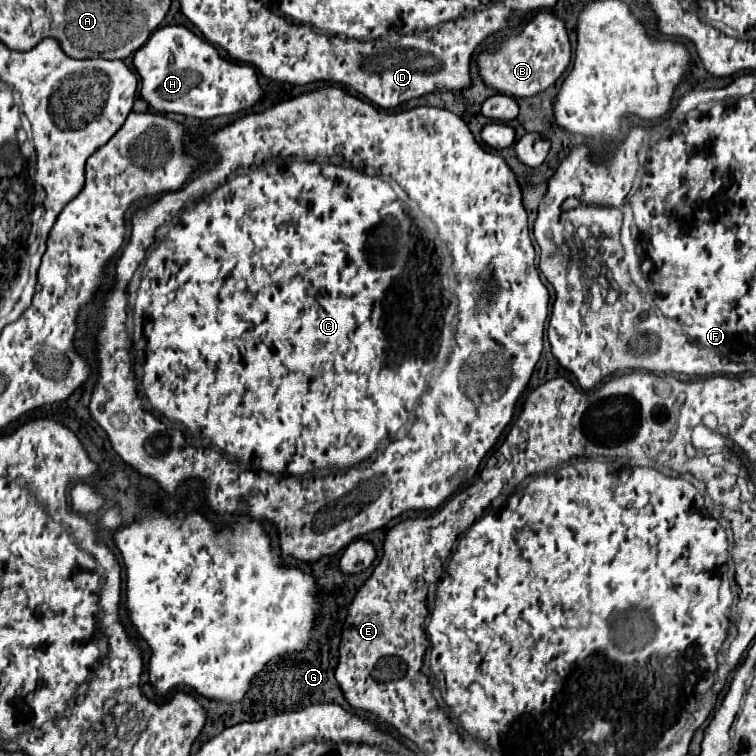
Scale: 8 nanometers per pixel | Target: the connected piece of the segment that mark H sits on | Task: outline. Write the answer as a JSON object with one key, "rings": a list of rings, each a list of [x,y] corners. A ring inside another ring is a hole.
{"rings":[[[185,26],[159,28],[145,46],[135,52],[133,64],[141,76],[141,96],[157,110],[193,118],[215,118],[253,108],[263,100],[253,66],[223,58],[213,44],[195,36]]]}

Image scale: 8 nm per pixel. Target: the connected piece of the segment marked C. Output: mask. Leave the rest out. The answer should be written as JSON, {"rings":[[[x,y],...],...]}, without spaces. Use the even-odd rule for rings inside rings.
{"rings":[[[329,86],[329,88],[321,88],[321,90],[315,90],[315,92],[309,92],[309,94],[301,94],[301,96],[297,96],[297,98],[291,98],[291,100],[285,100],[285,102],[279,102],[279,104],[277,104],[277,106],[273,106],[273,108],[269,108],[269,110],[265,110],[265,112],[261,112],[261,114],[249,114],[249,116],[243,116],[243,118],[239,118],[239,120],[235,120],[235,122],[233,122],[233,124],[229,124],[229,126],[227,126],[227,128],[223,128],[223,130],[219,130],[219,132],[215,132],[215,134],[211,134],[211,136],[209,136],[209,138],[207,138],[207,140],[205,140],[205,142],[207,142],[207,144],[209,144],[209,146],[211,146],[211,148],[213,148],[213,150],[217,150],[217,154],[219,154],[219,156],[221,156],[221,160],[219,160],[219,164],[217,164],[217,166],[215,166],[215,168],[213,168],[213,170],[209,170],[209,172],[207,172],[207,174],[199,174],[199,176],[197,176],[197,178],[195,178],[195,180],[193,180],[193,182],[191,182],[191,184],[187,184],[187,186],[185,186],[185,188],[181,188],[181,190],[177,190],[177,192],[167,192],[167,194],[163,194],[163,196],[161,196],[161,198],[159,198],[159,200],[157,200],[157,202],[155,202],[155,204],[153,204],[153,206],[149,206],[149,208],[147,208],[147,210],[141,210],[141,212],[137,212],[137,214],[135,214],[135,218],[133,218],[133,230],[131,230],[131,238],[129,238],[129,244],[127,244],[127,246],[125,246],[125,250],[123,250],[123,254],[121,254],[121,258],[119,258],[119,260],[117,260],[117,284],[115,284],[115,288],[113,288],[113,290],[111,290],[111,292],[109,292],[109,296],[107,296],[107,300],[105,300],[105,306],[103,306],[103,310],[101,310],[101,316],[99,316],[99,324],[97,324],[97,328],[99,328],[99,330],[97,330],[97,334],[95,334],[95,338],[97,338],[97,342],[99,342],[99,346],[97,346],[97,360],[99,360],[99,380],[97,380],[97,384],[95,384],[95,388],[93,388],[93,394],[91,394],[91,404],[89,404],[89,410],[91,410],[91,416],[93,416],[93,418],[95,418],[95,422],[97,422],[97,424],[99,424],[99,426],[101,426],[101,428],[103,428],[103,430],[105,430],[105,432],[107,432],[107,434],[109,434],[109,440],[111,440],[111,444],[113,444],[113,448],[115,448],[115,452],[117,452],[117,454],[119,454],[119,456],[121,456],[121,458],[123,458],[123,460],[125,460],[125,462],[127,462],[127,464],[131,464],[131,466],[133,466],[133,468],[135,468],[135,470],[137,470],[137,472],[139,472],[139,474],[143,474],[143,476],[149,476],[149,478],[153,478],[153,480],[155,480],[155,482],[157,482],[157,484],[159,484],[159,486],[161,486],[161,488],[163,488],[163,490],[165,490],[165,492],[169,492],[169,494],[173,494],[173,492],[175,492],[175,490],[177,490],[177,488],[179,488],[179,486],[181,486],[181,482],[185,482],[185,480],[189,480],[189,478],[197,478],[197,480],[201,480],[201,482],[203,482],[203,488],[205,488],[205,498],[207,498],[207,502],[209,502],[209,506],[211,506],[211,508],[213,508],[213,510],[215,510],[215,512],[219,512],[219,514],[229,514],[229,512],[241,512],[241,514],[247,514],[247,516],[249,516],[249,518],[253,518],[253,520],[261,520],[261,518],[265,518],[265,520],[271,520],[271,522],[273,522],[273,524],[275,524],[275,528],[277,528],[277,530],[279,530],[279,540],[281,540],[281,554],[289,554],[289,556],[295,556],[295,558],[299,558],[299,560],[303,560],[303,562],[315,562],[315,560],[319,560],[319,558],[321,558],[321,556],[331,556],[331,554],[337,554],[337,552],[339,552],[339,550],[341,550],[341,548],[345,548],[345,546],[347,546],[347,544],[349,544],[349,542],[353,542],[353,540],[355,540],[355,538],[359,538],[359,536],[365,536],[365,534],[367,534],[367,532],[373,532],[373,530],[377,530],[377,528],[381,528],[381,526],[385,526],[385,524],[387,524],[387,522],[389,522],[389,520],[393,520],[393,518],[397,518],[397,516],[401,516],[401,514],[403,514],[403,512],[409,512],[409,510],[417,510],[417,512],[419,512],[419,510],[433,510],[433,508],[439,508],[439,506],[441,506],[441,504],[443,504],[443,502],[445,502],[445,500],[447,500],[447,498],[449,498],[449,496],[451,496],[451,494],[453,494],[453,492],[455,492],[455,490],[457,490],[457,488],[459,488],[459,486],[463,486],[463,484],[467,484],[467,482],[469,482],[469,480],[471,480],[471,478],[473,478],[473,476],[475,476],[475,472],[477,472],[477,468],[479,468],[479,464],[481,464],[481,460],[483,460],[483,458],[485,458],[485,454],[487,454],[487,452],[489,452],[489,450],[491,450],[491,448],[493,448],[493,446],[495,446],[495,442],[497,442],[497,440],[499,440],[499,436],[501,436],[501,432],[503,432],[503,430],[505,430],[505,426],[507,426],[507,424],[509,424],[509,422],[511,422],[511,418],[513,418],[513,410],[515,410],[515,402],[517,402],[517,398],[519,398],[519,396],[521,396],[521,392],[523,392],[523,390],[525,390],[525,386],[527,386],[527,382],[529,382],[529,378],[531,378],[531,372],[533,372],[533,368],[535,368],[535,364],[537,364],[537,362],[539,362],[539,356],[541,356],[541,350],[543,350],[543,324],[545,324],[545,318],[547,318],[547,312],[549,312],[549,292],[547,292],[547,288],[545,288],[545,284],[543,284],[543,282],[541,282],[541,280],[539,280],[539,272],[537,272],[537,268],[535,268],[535,248],[533,248],[533,242],[531,242],[531,238],[529,238],[529,228],[527,228],[527,212],[525,212],[525,208],[523,208],[523,202],[521,202],[521,188],[519,188],[519,182],[517,182],[517,178],[515,178],[515,174],[513,174],[513,172],[511,172],[511,168],[509,168],[509,166],[507,166],[507,162],[505,162],[505,160],[503,160],[503,158],[501,158],[501,156],[499,156],[499,154],[493,154],[493,152],[487,152],[487,150],[483,150],[483,146],[481,146],[481,144],[477,144],[477,140],[475,140],[475,138],[473,138],[473,134],[471,134],[471,130],[469,130],[469,128],[467,128],[467,124],[465,124],[465,122],[463,122],[463,120],[461,120],[461,118],[459,118],[459,116],[457,116],[457,114],[453,114],[453,112],[449,112],[449,110],[443,110],[443,108],[431,108],[431,106],[421,106],[421,108],[413,108],[413,110],[407,110],[407,112],[397,112],[397,114],[387,114],[387,112],[383,112],[383,110],[377,110],[377,108],[375,108],[375,106],[373,106],[373,104],[369,104],[369,102],[363,102],[363,100],[359,100],[359,98],[355,98],[355,96],[351,96],[351,94],[347,94],[347,92],[343,92],[343,90],[339,90],[339,88],[331,88],[331,86]],[[277,156],[293,156],[293,160],[273,160],[273,158],[277,158]],[[257,164],[263,164],[263,166],[261,166],[261,168],[263,168],[263,174],[259,174],[259,175],[257,175],[257,174],[256,174],[256,175],[255,175],[255,176],[253,176],[253,177],[254,177],[254,179],[255,179],[255,180],[253,180],[253,178],[252,178],[252,174],[251,174],[251,172],[249,172],[249,176],[237,176],[237,178],[229,178],[229,182],[227,182],[227,184],[223,184],[223,186],[219,186],[219,188],[217,188],[217,184],[221,184],[221,180],[225,180],[225,176],[229,176],[229,172],[233,172],[233,174],[235,174],[235,172],[237,172],[237,168],[241,168],[241,170],[243,170],[243,168],[257,168]],[[171,220],[173,220],[173,222],[171,222],[171,224],[169,224],[169,226],[167,226],[167,228],[165,228],[165,234],[163,234],[163,238],[159,238],[159,242],[157,242],[157,248],[153,248],[153,250],[151,250],[151,252],[149,252],[149,256],[147,256],[147,264],[145,264],[145,268],[143,268],[143,280],[141,280],[141,286],[139,286],[139,290],[137,290],[137,302],[135,302],[135,306],[133,306],[133,322],[135,322],[135,330],[133,330],[133,352],[135,352],[135,362],[137,362],[137,366],[139,366],[139,368],[141,368],[141,372],[143,372],[143,374],[141,374],[141,386],[143,386],[143,392],[145,392],[145,396],[147,396],[147,400],[149,400],[149,404],[151,404],[151,408],[153,408],[153,412],[157,412],[157,414],[159,414],[159,416],[165,416],[165,418],[167,418],[167,420],[169,420],[169,422],[173,422],[173,424],[181,424],[181,426],[183,426],[183,428],[185,428],[185,430],[187,430],[187,432],[191,432],[191,434],[193,434],[193,436],[197,436],[197,430],[199,430],[199,436],[207,436],[207,438],[209,438],[209,440],[211,440],[211,444],[215,444],[215,446],[217,446],[217,448],[221,448],[221,450],[223,450],[223,452],[227,452],[227,454],[231,454],[231,456],[233,456],[233,460],[237,460],[237,462],[247,462],[247,464],[251,464],[251,466],[253,466],[253,468],[259,468],[259,470],[265,470],[265,472],[253,472],[253,468],[245,468],[245,464],[241,464],[241,468],[237,468],[237,464],[233,464],[233,460],[225,460],[225,456],[221,456],[221,452],[213,452],[213,448],[193,448],[193,444],[189,444],[189,440],[185,440],[185,436],[181,436],[181,432],[177,432],[177,428],[173,428],[173,424],[165,424],[165,420],[157,420],[157,416],[153,416],[153,412],[149,412],[149,410],[145,410],[145,408],[141,408],[141,400],[137,400],[137,396],[141,396],[141,394],[139,394],[139,390],[137,390],[137,375],[136,375],[136,373],[135,373],[135,370],[134,370],[134,367],[133,367],[133,363],[134,363],[134,356],[133,356],[133,353],[132,353],[132,341],[131,341],[131,339],[130,339],[130,336],[129,336],[129,332],[127,332],[127,331],[126,331],[126,330],[127,330],[127,328],[125,328],[125,322],[127,322],[127,319],[128,319],[128,316],[129,316],[129,313],[130,313],[130,309],[131,309],[131,306],[130,306],[130,305],[129,305],[129,294],[128,294],[128,292],[127,292],[127,286],[129,286],[129,282],[131,282],[131,278],[133,278],[133,274],[135,274],[135,270],[137,270],[137,264],[141,264],[141,262],[142,262],[142,261],[143,261],[143,260],[144,260],[144,259],[145,259],[145,257],[146,257],[146,249],[147,249],[147,248],[149,248],[149,244],[153,244],[153,243],[154,243],[154,242],[155,242],[155,233],[156,233],[156,232],[157,232],[157,230],[159,230],[159,228],[163,228],[163,226],[165,226],[165,223],[168,223],[168,222],[169,222],[169,221],[171,221]],[[411,226],[413,226],[413,230],[417,230],[417,228],[421,228],[421,230],[423,230],[423,232],[425,232],[425,234],[439,234],[439,236],[441,236],[441,238],[443,238],[443,240],[445,240],[445,244],[447,244],[447,246],[449,246],[449,248],[447,248],[447,246],[421,246],[421,252],[419,252],[419,250],[415,250],[415,244],[413,244],[413,240],[411,240]],[[327,466],[329,466],[329,468],[333,468],[333,466],[335,466],[335,468],[349,468],[349,466],[357,466],[357,468],[353,468],[353,470],[345,470],[345,472],[329,472],[329,474],[323,474],[323,472],[317,472],[317,476],[303,476],[303,474],[305,474],[305,472],[315,472],[315,470],[323,470],[323,468],[327,468]],[[269,472],[271,472],[271,474],[289,474],[289,476],[297,476],[297,478],[285,478],[285,476],[269,476]]]}

